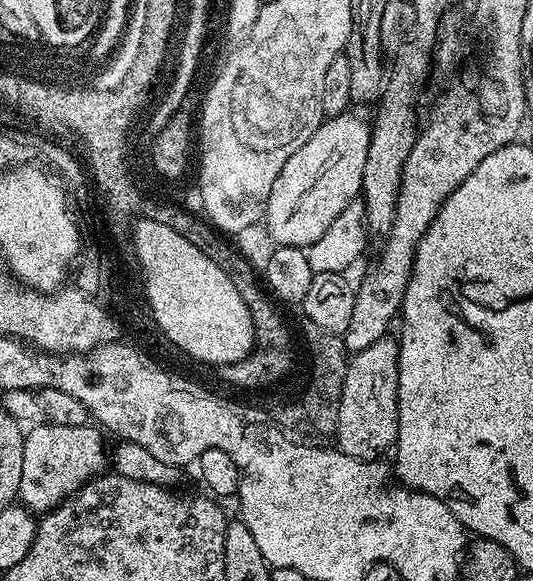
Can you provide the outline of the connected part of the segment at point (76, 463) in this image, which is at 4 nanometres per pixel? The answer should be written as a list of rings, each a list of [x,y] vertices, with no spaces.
[[[42,424],[32,427],[26,433],[23,444],[23,476],[19,476],[17,493],[20,505],[33,511],[34,515],[44,515],[62,498],[68,498],[89,479],[98,477],[107,466],[107,446],[105,450],[105,442],[101,439],[100,433],[102,434],[102,431],[93,424]]]

